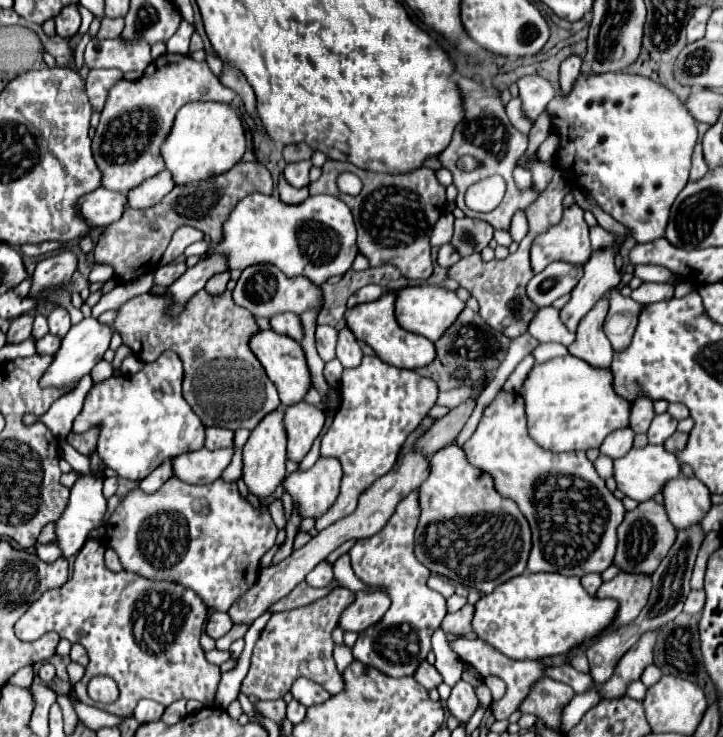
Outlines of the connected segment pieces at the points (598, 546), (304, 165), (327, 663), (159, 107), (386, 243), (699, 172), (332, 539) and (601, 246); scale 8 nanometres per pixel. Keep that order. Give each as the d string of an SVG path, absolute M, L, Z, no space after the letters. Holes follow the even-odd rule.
M499 392L497 398L485 408L483 418L475 430L475 434L463 444L463 450L469 462L485 472L491 472L495 480L497 492L501 496L517 502L521 512L531 524L533 530L533 548L529 556L527 570L529 572L559 572L563 576L585 576L589 572L601 574L605 568L613 564L615 548L617 548L617 526L625 516L625 506L619 498L609 492L605 480L593 468L593 462L585 452L565 452L555 454L539 448L529 432L527 432L527 416L525 416L525 400L519 394Z
M301 160L301 162L289 162L285 166L285 178L291 186L301 188L309 184L309 168L311 168L311 160Z
M335 586L327 596L307 606L285 610L285 612L275 612L255 644L251 668L241 684L241 690L245 694L257 696L259 700L279 700L291 690L291 684L297 678L305 676L321 684L329 694L343 692L345 680L339 674L335 660L333 660L331 632L337 626L341 610L345 610L345 604L349 604L351 598L353 598L351 590Z
M163 54L149 64L137 82L119 80L109 92L109 104L101 112L101 122L93 138L93 158L101 170L101 186L113 192L127 192L141 180L165 170L159 146L169 134L177 110L191 100L213 100L229 104L235 92L225 88L209 70L207 62L195 62L181 54Z
M327 160L323 164L323 174L317 182L309 184L311 194L335 194L349 204L355 224L357 224L357 246L363 256L369 258L371 266L393 264L411 280L425 280L431 276L431 256L429 256L429 238L435 222L445 208L445 188L435 180L435 172L429 168L417 168L405 174L373 172L353 166L351 162ZM345 172L351 172L361 178L363 190L357 196L339 192L337 178Z
M697 142L695 146L695 152L693 152L693 166L691 166L691 174L689 174L689 180L695 182L699 180L701 176L707 174L707 164L703 160L703 152L701 152L701 142Z
M425 418L421 422L421 426L409 436L409 440L403 444L403 456L397 460L397 464L379 480L375 480L371 484L371 488L367 488L369 492L365 492L365 496L361 496L357 508L353 514L337 520L335 524L327 526L325 530L321 530L317 536L313 536L303 548L295 550L289 558L285 558L279 564L271 564L267 568L263 568L261 572L261 580L257 580L257 588L253 588L253 592L247 592L247 596L241 596L241 600L237 600L237 604L233 604L233 608L229 608L229 616L233 620L233 624L251 624L255 622L261 614L267 612L267 608L271 608L275 602L279 602L281 598L285 598L305 576L307 572L311 572L319 562L323 562L333 550L337 550L343 542L351 540L351 538L369 538L373 536L381 526L387 524L387 520L391 518L391 514L395 512L395 506L399 504L399 500L405 498L405 494L409 494L411 490L419 488L423 484L423 480L427 478L427 460L421 454L415 454L415 440L433 424L433 418Z
M593 226L591 228L591 246L593 246L595 252L609 248L613 244L613 240L615 240L615 236L609 234L607 230L603 230L601 226Z

